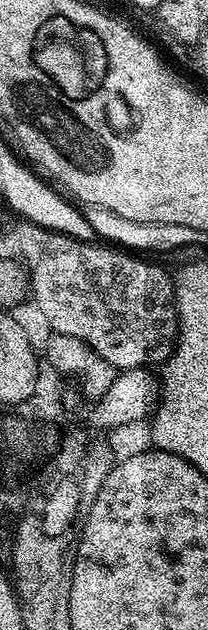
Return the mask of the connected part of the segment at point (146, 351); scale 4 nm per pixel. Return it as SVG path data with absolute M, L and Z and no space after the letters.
M51 235L44 246L44 253L30 266L29 293L33 301L35 297L35 305L47 320L52 334L81 339L116 371L155 367L166 361L175 350L179 335L179 312L175 310L175 287L169 273L167 277L165 270L147 261L150 260L119 247Z

